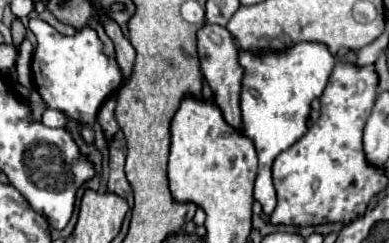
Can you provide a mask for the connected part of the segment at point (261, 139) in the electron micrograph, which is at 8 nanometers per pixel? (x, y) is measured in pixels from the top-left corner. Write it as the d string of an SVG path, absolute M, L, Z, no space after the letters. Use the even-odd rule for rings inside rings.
M302 42L284 52L264 52L260 58L250 52L240 52L240 64L244 68L242 78L242 120L244 132L252 138L258 152L258 176L254 184L254 200L262 204L262 212L270 216L276 208L276 190L272 184L274 158L298 142L308 132L310 102L322 96L328 76L336 64L336 58L324 44Z

